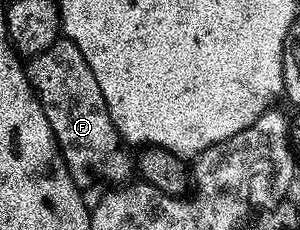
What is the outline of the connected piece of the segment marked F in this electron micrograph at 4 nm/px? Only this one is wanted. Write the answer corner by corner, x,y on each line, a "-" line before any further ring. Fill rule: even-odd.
67,38
55,40
42,54
27,61
28,81
54,130
54,138
60,147
62,158
70,170
70,178
81,190
88,190
95,184
120,186
134,176
134,156
123,152
120,131
106,110
106,98
98,87
98,78
90,70
90,62
82,58
82,50

